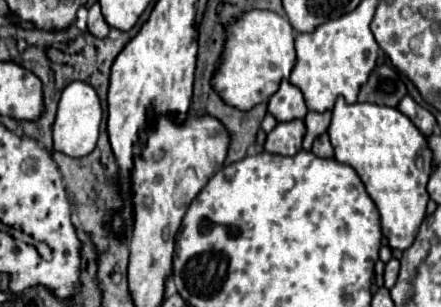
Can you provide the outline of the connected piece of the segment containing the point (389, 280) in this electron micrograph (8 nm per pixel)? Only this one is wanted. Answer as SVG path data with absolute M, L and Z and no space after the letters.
M391 259L387 265L385 265L385 287L391 289L397 281L397 273L399 273L399 261L397 259Z

